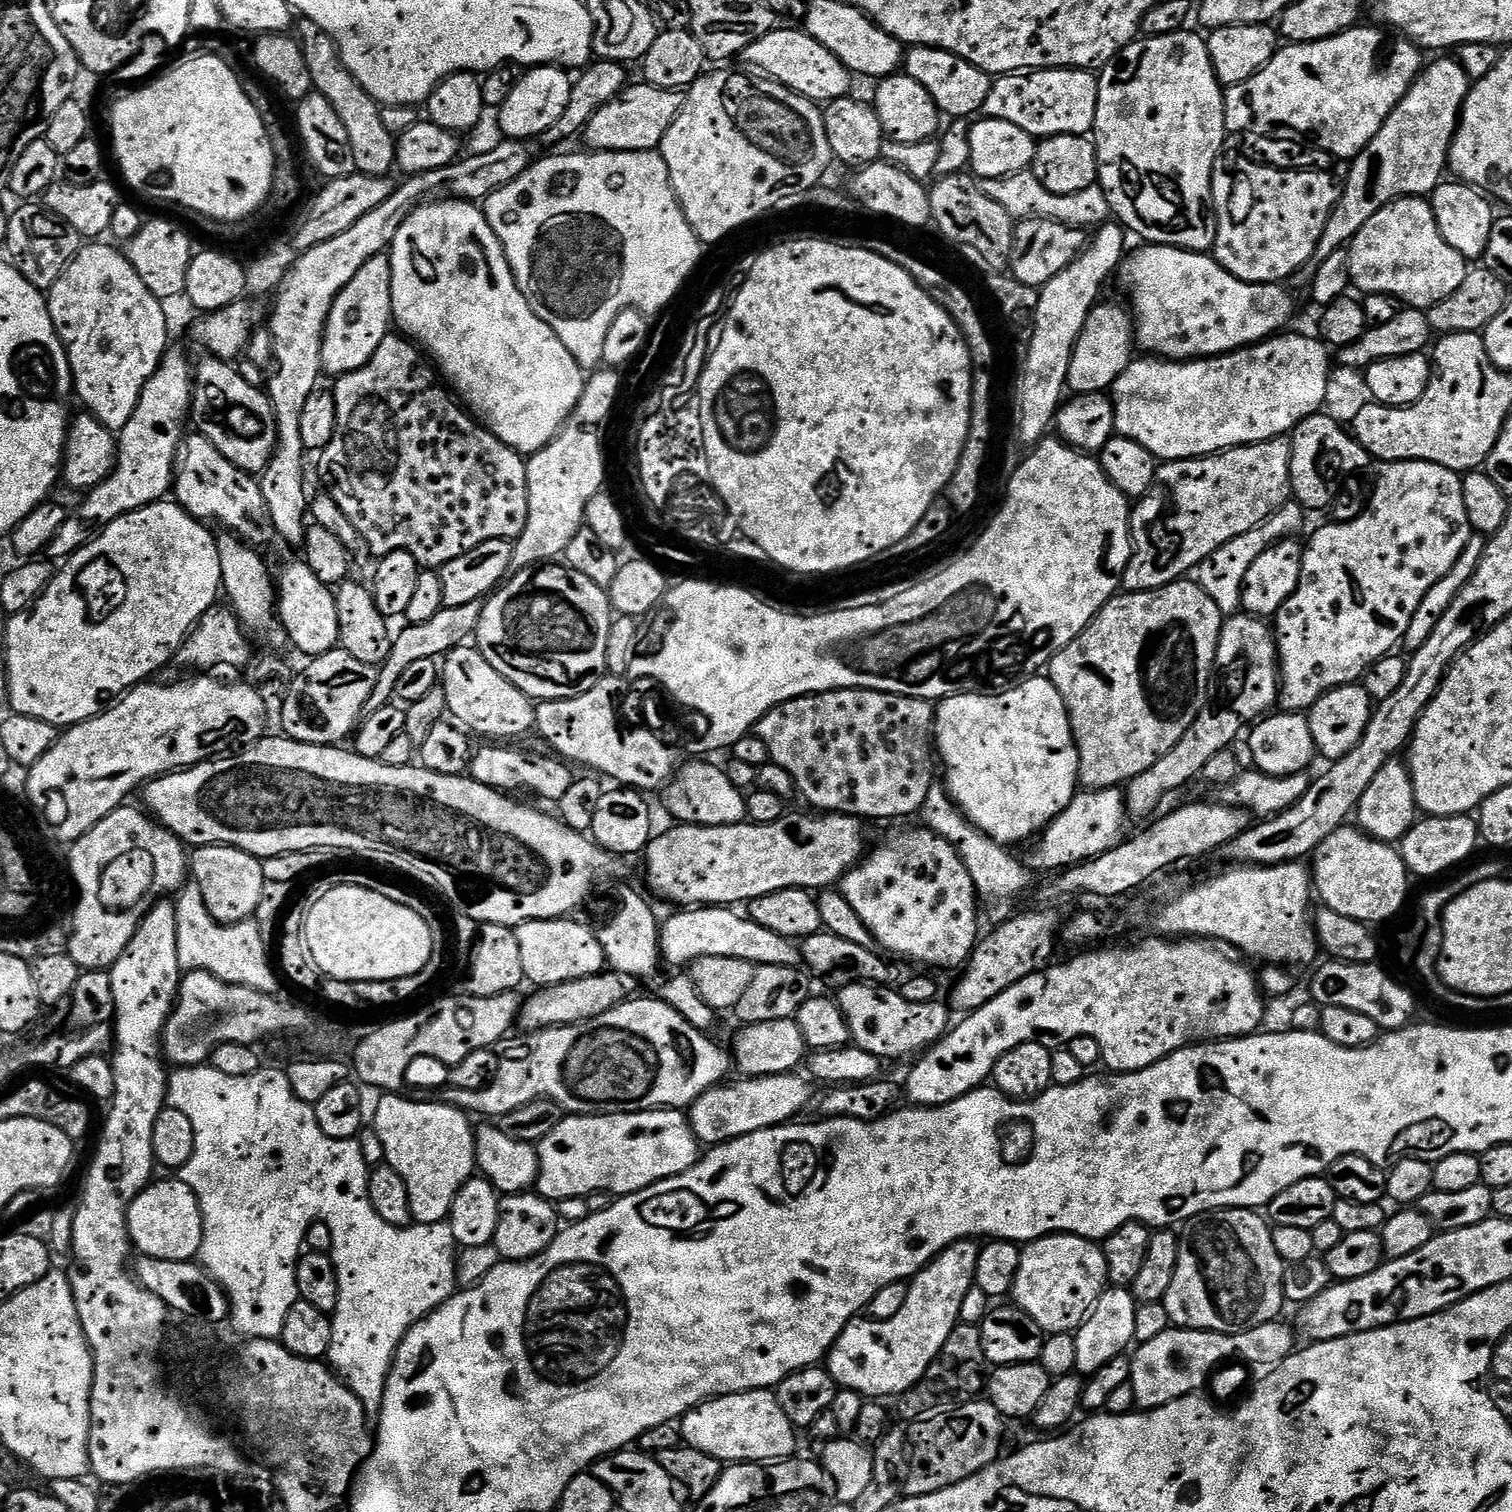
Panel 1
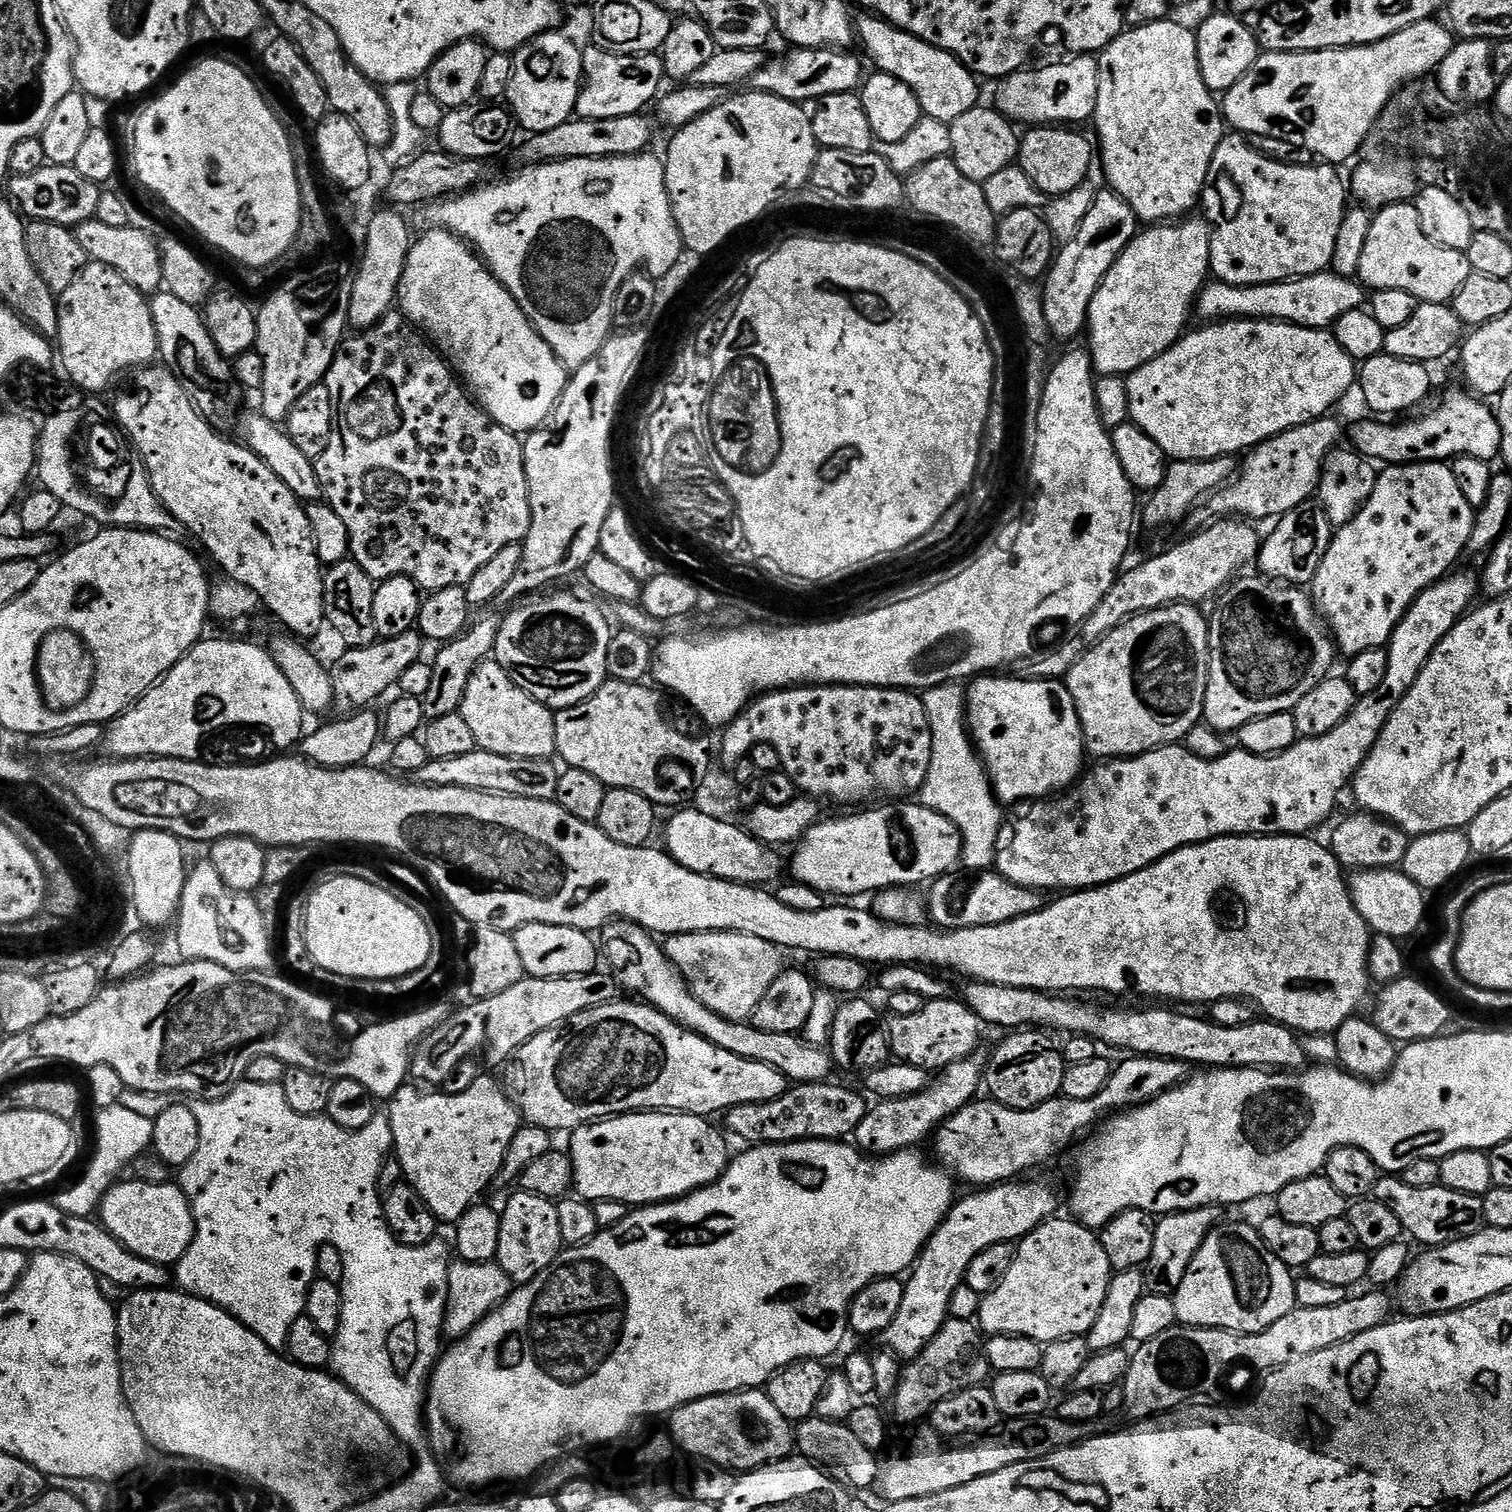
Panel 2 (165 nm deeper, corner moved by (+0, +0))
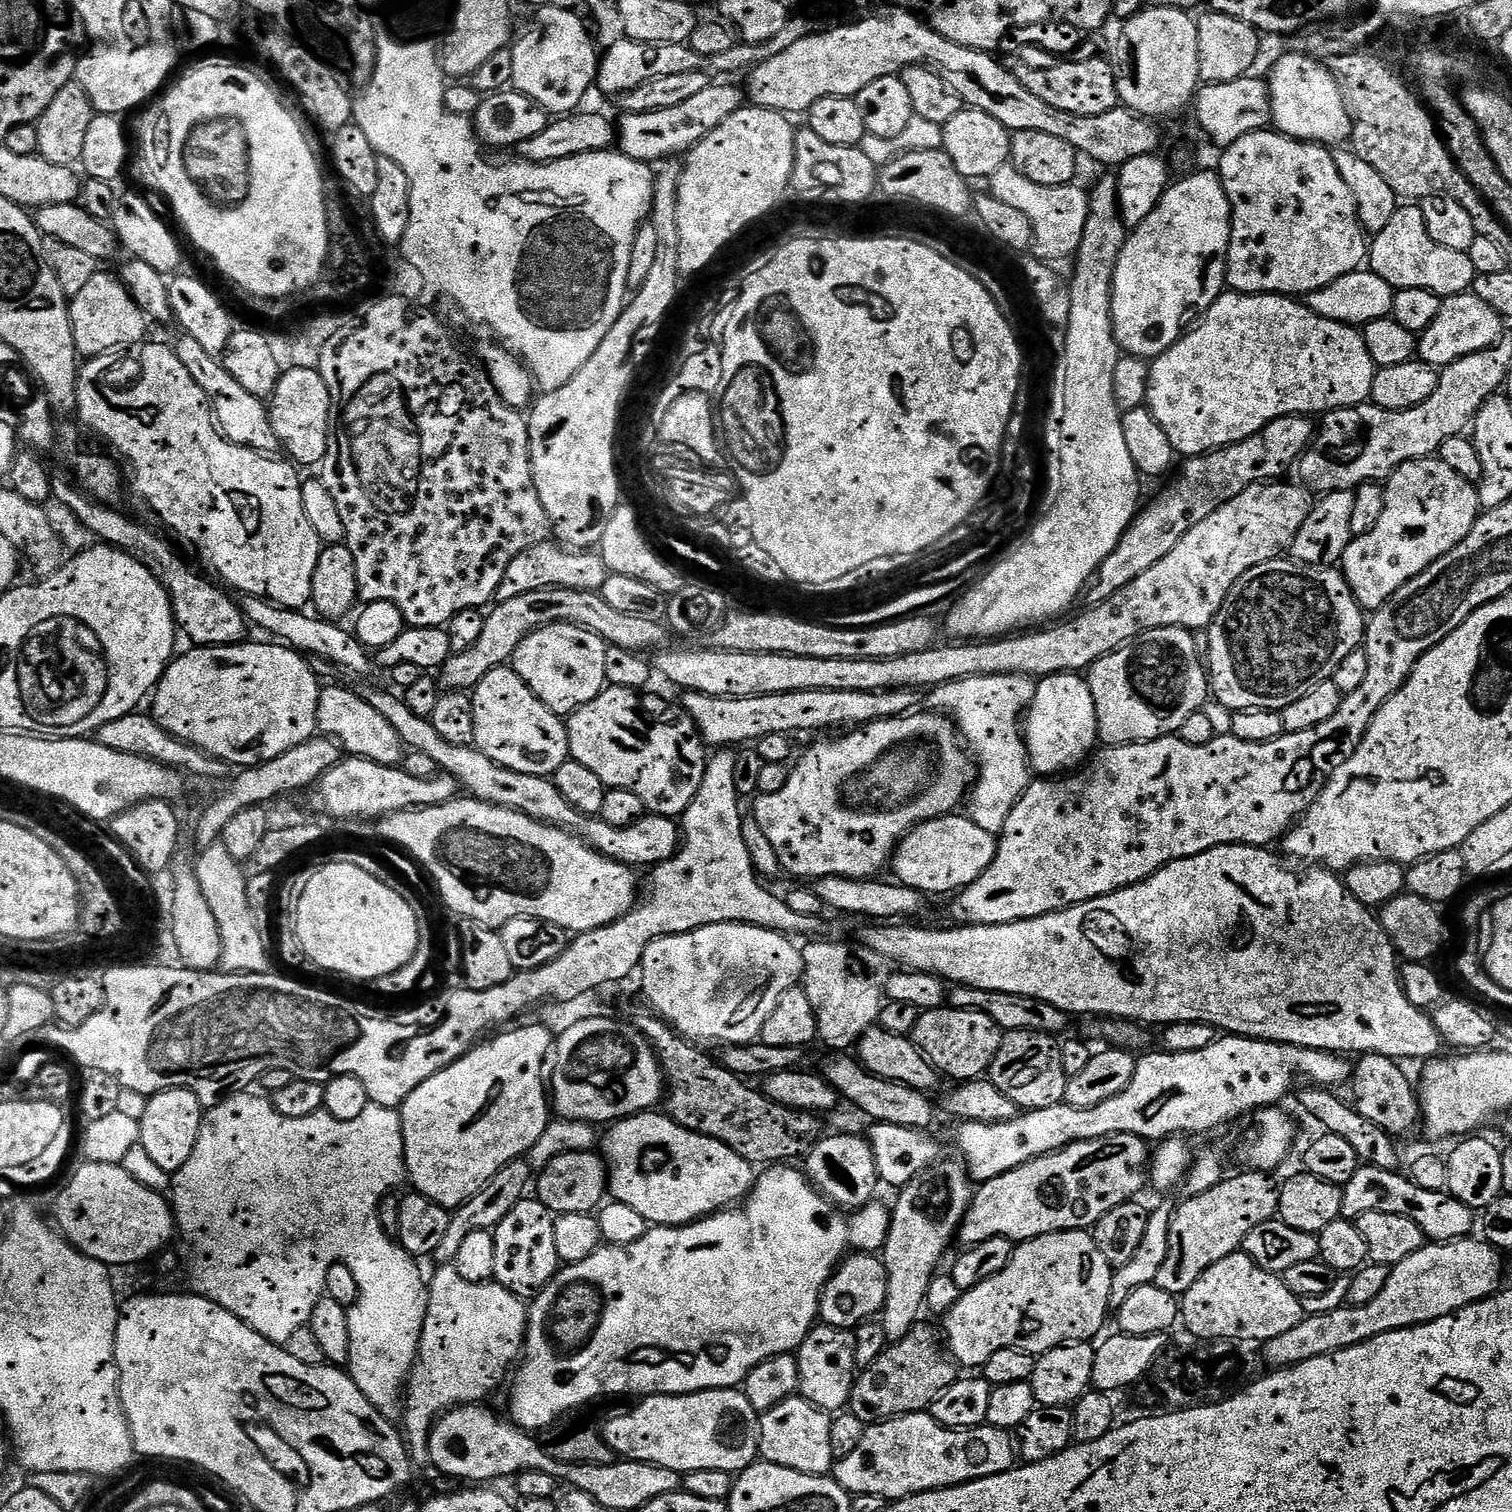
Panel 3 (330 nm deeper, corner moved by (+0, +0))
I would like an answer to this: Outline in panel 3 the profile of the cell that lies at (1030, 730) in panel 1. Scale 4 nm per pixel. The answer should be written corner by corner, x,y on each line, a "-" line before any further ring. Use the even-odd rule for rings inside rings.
1074,672
1043,677
1037,683
1032,705
1023,717
1022,731
1033,773
1052,778
1079,769
1093,755
1098,744
1094,694
1090,694
1087,679

